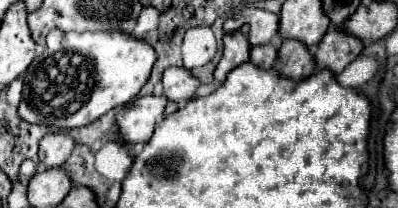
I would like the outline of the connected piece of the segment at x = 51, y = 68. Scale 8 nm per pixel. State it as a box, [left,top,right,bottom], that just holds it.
[19,29,155,127]

